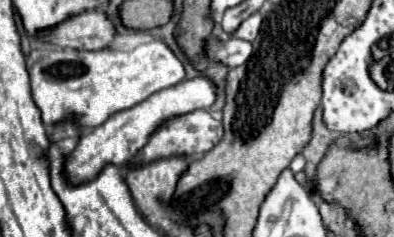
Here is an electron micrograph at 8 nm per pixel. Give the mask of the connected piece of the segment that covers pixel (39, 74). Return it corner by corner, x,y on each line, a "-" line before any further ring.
159,37
135,48
122,50
89,52
35,46
25,56
25,66
31,78
33,100
41,110
41,120
45,126
73,120
81,128
95,128
103,124
109,116
127,110
149,98
151,94
185,80
185,70
181,62

